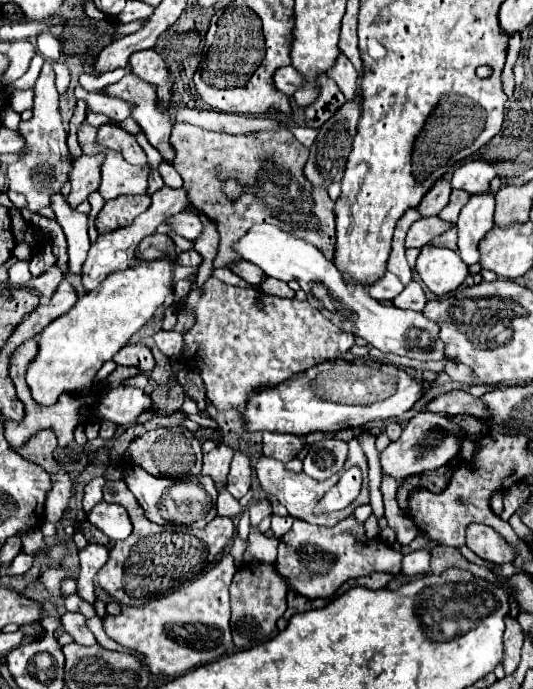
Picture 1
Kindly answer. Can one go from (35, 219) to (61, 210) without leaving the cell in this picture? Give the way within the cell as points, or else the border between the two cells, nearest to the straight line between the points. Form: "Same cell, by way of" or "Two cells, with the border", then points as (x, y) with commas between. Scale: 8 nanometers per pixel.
Two cells, with the border (56, 220), (58, 222), (58, 225), (60, 225), (60, 227), (62, 227), (62, 229), (64, 230), (67, 239), (69, 269)

